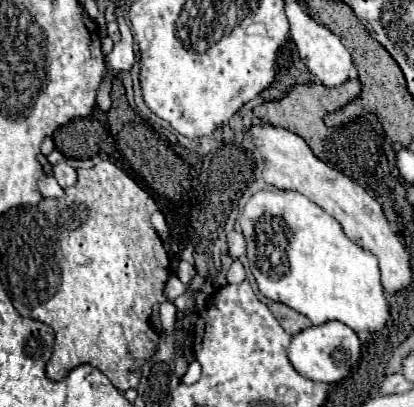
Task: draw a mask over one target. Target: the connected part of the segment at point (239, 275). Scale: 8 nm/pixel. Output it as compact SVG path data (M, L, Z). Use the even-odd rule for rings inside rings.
M234 261L234 263L232 263L226 279L228 279L228 283L242 283L242 281L246 279L246 271L244 271L242 261Z

